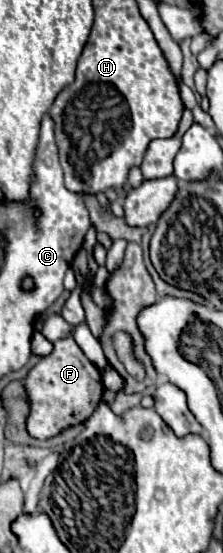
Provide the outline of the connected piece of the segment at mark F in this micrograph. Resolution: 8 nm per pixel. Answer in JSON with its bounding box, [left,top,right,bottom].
[23,331,103,439]

